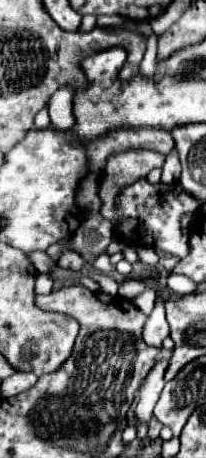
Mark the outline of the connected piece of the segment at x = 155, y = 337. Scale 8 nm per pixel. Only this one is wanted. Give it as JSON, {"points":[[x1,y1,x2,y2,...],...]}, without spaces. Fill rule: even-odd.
{"points":[[156,297,156,307,144,325,144,341,148,345,160,347,168,335,170,335,170,327,166,321,164,301,160,297]]}

